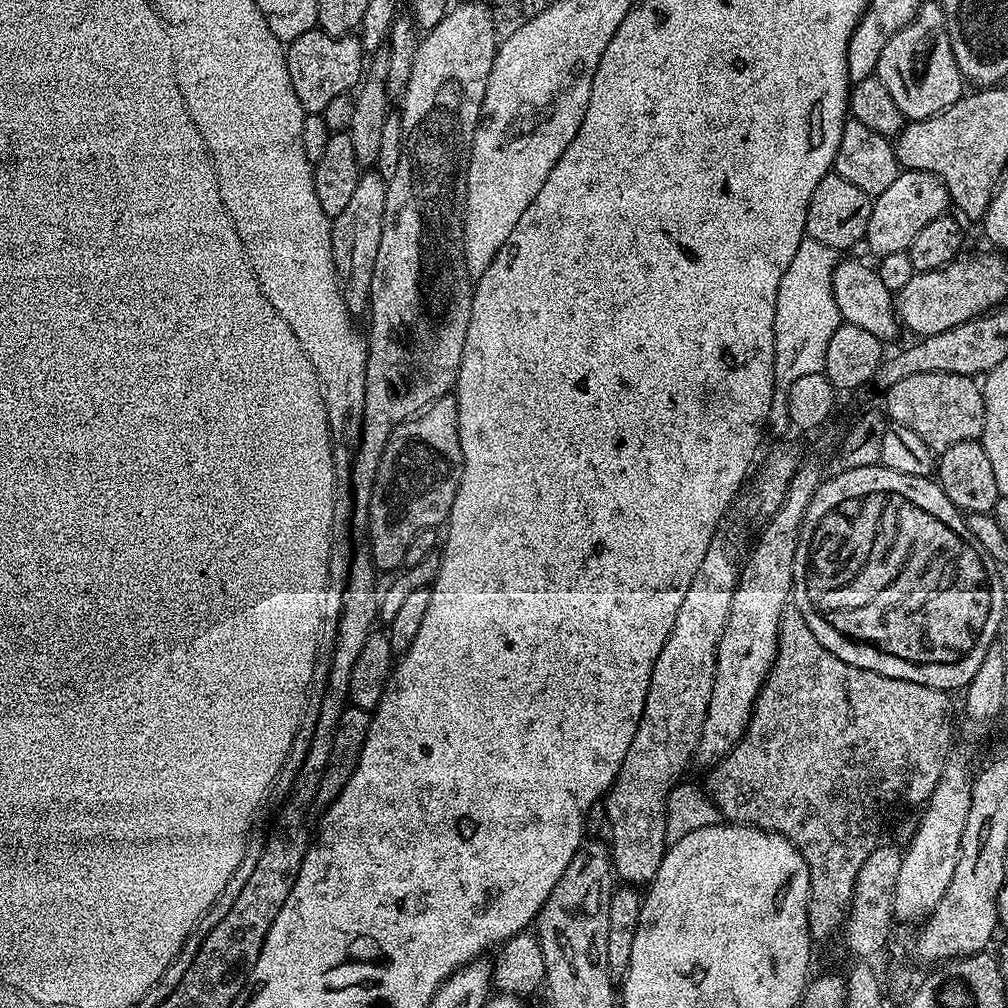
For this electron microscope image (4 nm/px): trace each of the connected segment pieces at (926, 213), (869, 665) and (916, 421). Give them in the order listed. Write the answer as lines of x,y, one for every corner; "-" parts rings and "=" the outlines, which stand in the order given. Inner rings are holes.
901,171
898,178
882,194
872,201
870,210
870,222
868,223
868,234
866,245
876,258
886,254
898,254
907,252
910,242
914,242
918,230
934,218
945,215
949,211
950,201
946,186
938,177
929,172
=
882,463
857,468
844,468
837,476
830,475
821,483
809,508
798,534
797,553
794,554
792,600
795,611
806,618
806,626
814,630
814,638
830,650
842,662
855,668
877,672
886,678
898,678
906,682
918,682
922,686
943,688
945,690
963,690
978,674
978,668
986,654
997,643
1000,635
1000,624
1006,619
1004,612
1004,584
1000,581
1001,569
995,560
978,546
978,538
970,534
967,519
960,509
956,508
950,498
940,489
935,479
927,476
911,476
899,473
898,470
885,468
=
910,374
910,378
902,378
898,382
894,382
894,386
890,386
886,393
888,399
888,408
886,407
886,416
892,424
901,424
905,428
912,430
922,438
929,450
935,454
945,452
950,446
954,446
954,442
966,442
967,440
980,440
984,434
984,394
981,385
977,383
973,377
963,376
962,374

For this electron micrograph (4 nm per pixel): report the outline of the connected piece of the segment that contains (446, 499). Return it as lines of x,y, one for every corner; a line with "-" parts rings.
449,394
438,398
429,408
418,413
414,418
402,422
390,434
392,444
386,442
378,470
374,478
374,490
370,494
370,506
366,513
368,524
368,545
366,551
381,573
395,573
404,564
406,550
418,534
418,530
439,529
447,520
462,482
464,463
462,462
462,442
458,442
458,406
455,395

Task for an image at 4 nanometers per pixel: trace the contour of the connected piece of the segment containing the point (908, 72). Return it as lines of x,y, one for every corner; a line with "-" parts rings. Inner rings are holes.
921,3
918,14
882,50
876,76
890,90
890,98
909,121
925,120
958,102
966,92
966,81
960,75
954,50
950,50
950,34
946,30
943,3

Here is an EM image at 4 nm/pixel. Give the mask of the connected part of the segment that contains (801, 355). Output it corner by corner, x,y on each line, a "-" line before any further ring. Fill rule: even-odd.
805,238
794,253
786,274
778,286
778,302
774,314
774,342
776,343
776,365
774,378
776,387
787,390
798,378
806,374
823,372
826,362
826,346
834,338
834,330
842,323
835,302
831,280
838,263
837,249
822,246
822,242

